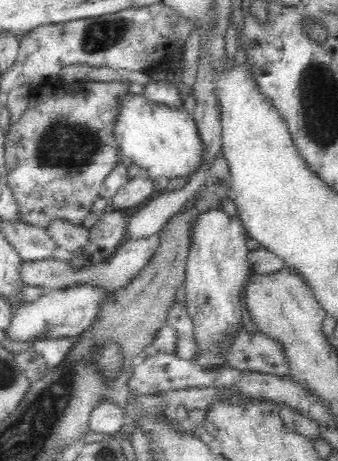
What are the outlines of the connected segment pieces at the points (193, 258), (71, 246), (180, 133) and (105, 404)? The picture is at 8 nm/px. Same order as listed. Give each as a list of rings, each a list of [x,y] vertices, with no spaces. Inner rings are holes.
[[[213,211],[199,217],[195,227],[193,244],[186,268],[186,276],[183,287],[186,290],[184,306],[191,318],[193,329],[194,352],[189,360],[196,368],[204,374],[220,374],[220,372],[233,368],[230,365],[230,354],[233,352],[234,344],[238,342],[244,328],[242,318],[242,306],[240,295],[242,282],[247,277],[251,268],[247,262],[248,249],[246,248],[247,233],[243,224],[232,219],[223,211]]]
[[[52,216],[46,222],[47,232],[56,240],[60,248],[72,252],[88,242],[88,228],[62,216]]]
[[[142,94],[126,100],[118,120],[117,135],[124,156],[128,156],[155,180],[168,178],[190,181],[202,168],[211,166],[210,160],[206,159],[208,149],[198,131],[194,115],[186,109],[172,110],[152,104]]]
[[[109,399],[100,400],[90,411],[86,427],[90,433],[96,432],[105,437],[114,436],[124,426],[124,415],[124,408],[121,405]]]

